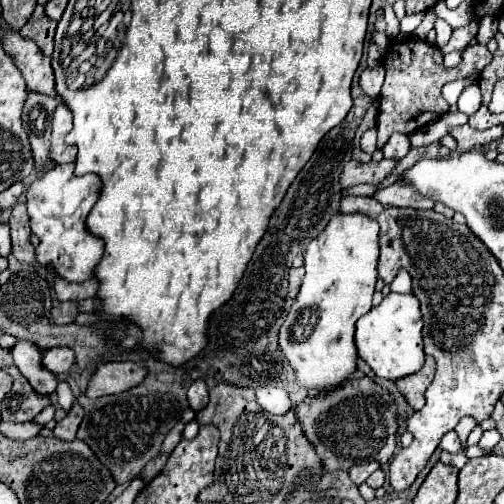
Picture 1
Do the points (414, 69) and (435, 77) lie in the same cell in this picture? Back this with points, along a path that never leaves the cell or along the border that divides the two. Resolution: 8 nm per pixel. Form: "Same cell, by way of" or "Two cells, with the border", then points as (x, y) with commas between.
Same cell, by way of (419, 81)

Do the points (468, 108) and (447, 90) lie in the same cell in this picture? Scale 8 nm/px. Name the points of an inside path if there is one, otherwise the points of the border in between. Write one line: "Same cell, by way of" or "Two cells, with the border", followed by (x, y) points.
Two cells, with the border (457, 105), (461, 92), (467, 86), (473, 84), (473, 82), (477, 82)

